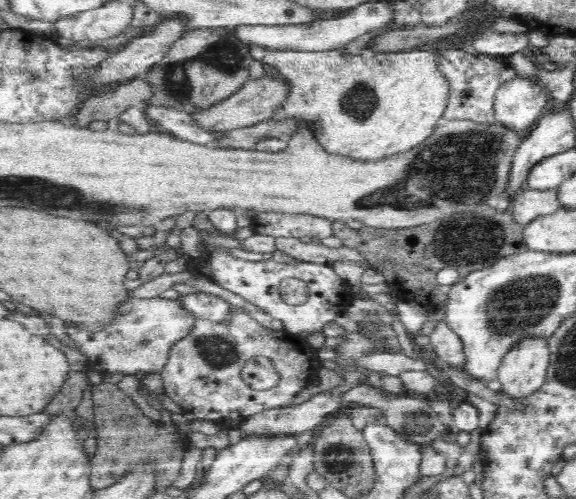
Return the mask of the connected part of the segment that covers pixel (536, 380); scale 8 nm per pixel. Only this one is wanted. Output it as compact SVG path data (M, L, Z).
M525 338L504 355L497 370L498 389L512 398L531 395L545 383L549 364L548 338Z

